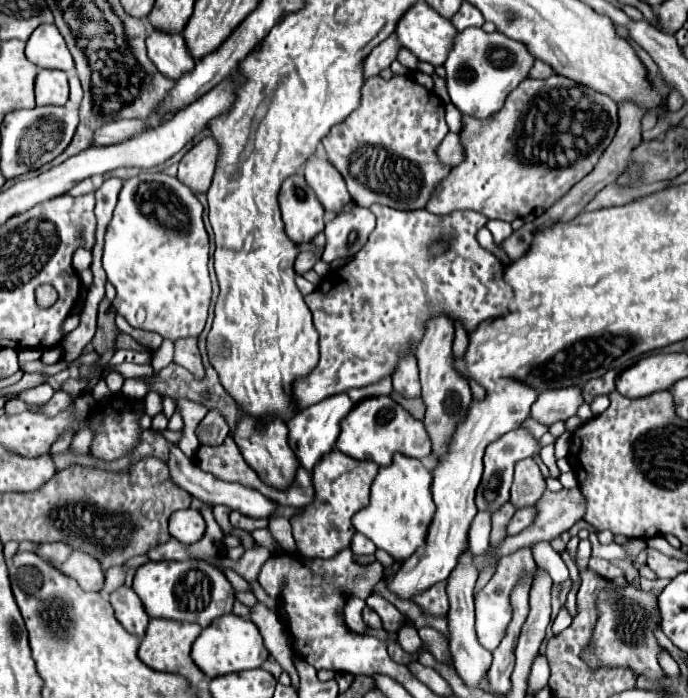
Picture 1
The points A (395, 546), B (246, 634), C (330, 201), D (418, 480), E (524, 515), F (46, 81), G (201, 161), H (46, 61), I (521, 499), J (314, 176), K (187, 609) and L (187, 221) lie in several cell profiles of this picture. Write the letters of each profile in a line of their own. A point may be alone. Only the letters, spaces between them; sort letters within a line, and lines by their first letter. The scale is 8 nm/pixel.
A D
B
C J
E
F
G
H
I
K
L

